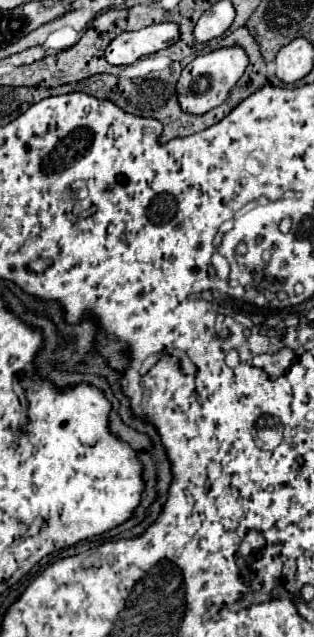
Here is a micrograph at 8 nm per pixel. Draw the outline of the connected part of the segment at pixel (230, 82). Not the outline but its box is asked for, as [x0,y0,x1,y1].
[176,46,248,114]

